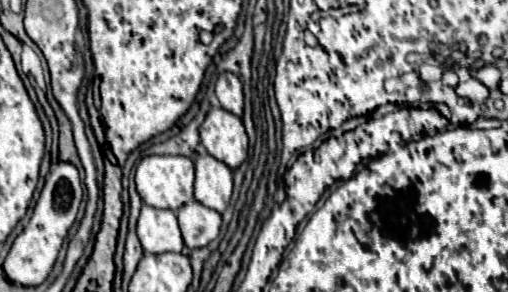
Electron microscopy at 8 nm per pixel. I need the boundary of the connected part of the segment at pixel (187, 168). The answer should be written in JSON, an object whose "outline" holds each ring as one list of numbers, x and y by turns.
{"outline":[[147,156,137,164,135,184,145,204,177,210,185,202,193,200,193,162,187,156]]}

